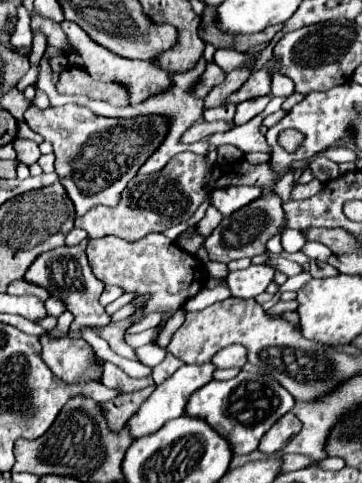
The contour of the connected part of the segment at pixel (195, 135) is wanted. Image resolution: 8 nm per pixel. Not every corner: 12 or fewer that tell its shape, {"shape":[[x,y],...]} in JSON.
{"shape":[[225,122],[193,124],[181,138],[183,144],[197,142],[215,132],[227,132]]}

